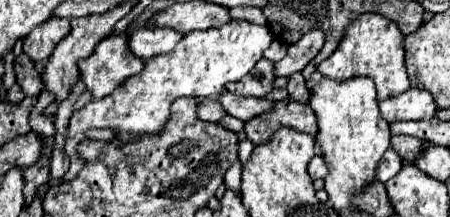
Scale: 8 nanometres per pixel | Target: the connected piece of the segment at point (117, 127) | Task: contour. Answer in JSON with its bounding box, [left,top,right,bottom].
[69,21,273,143]

